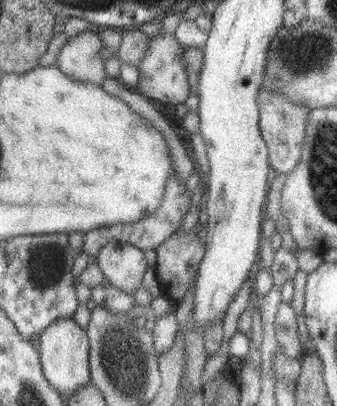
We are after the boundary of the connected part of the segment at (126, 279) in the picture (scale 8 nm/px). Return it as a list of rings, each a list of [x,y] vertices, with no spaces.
[[[114,242],[106,243],[106,245],[99,249],[98,254],[95,256],[94,264],[102,273],[105,284],[127,295],[132,295],[141,286],[143,274],[148,267],[143,252],[140,249],[131,247],[129,244],[117,245]]]

